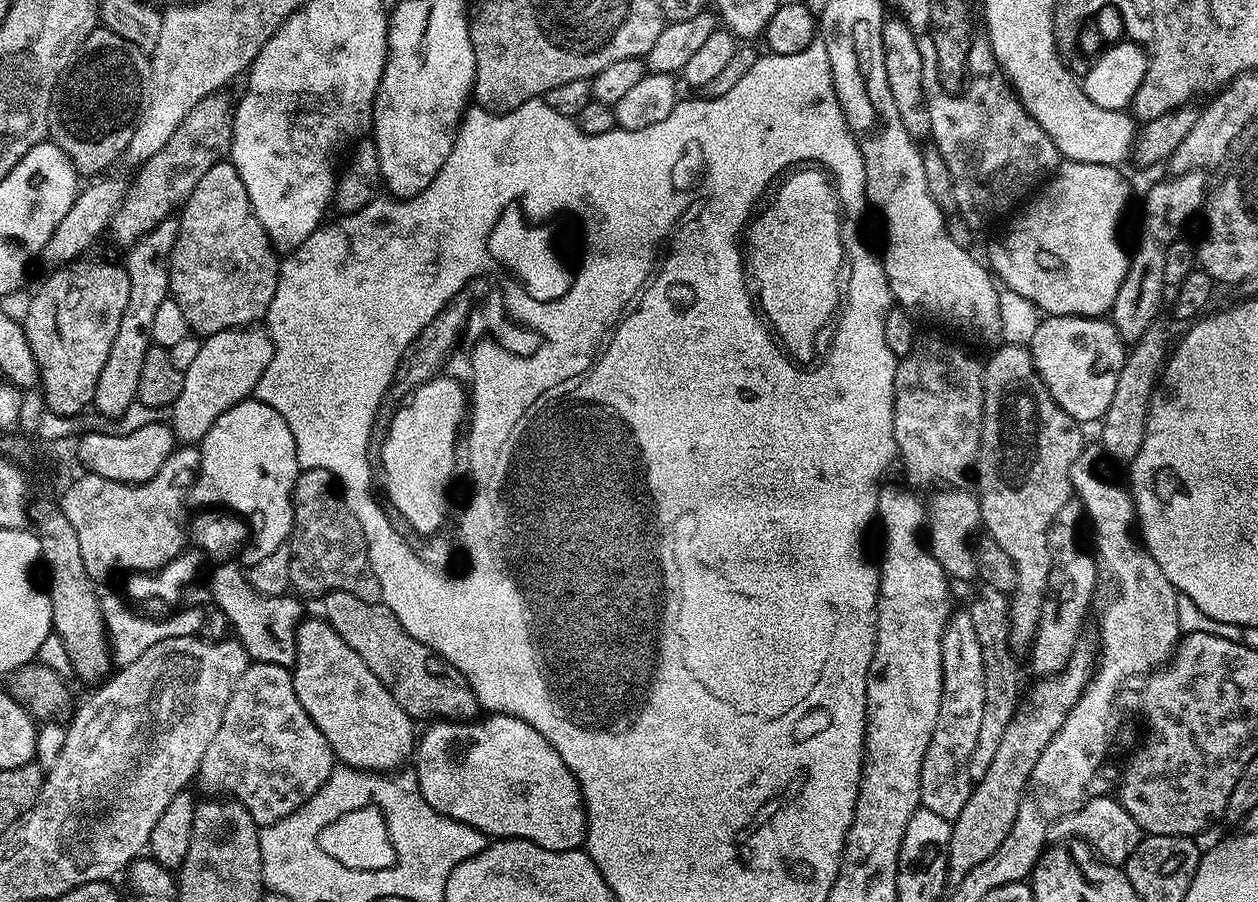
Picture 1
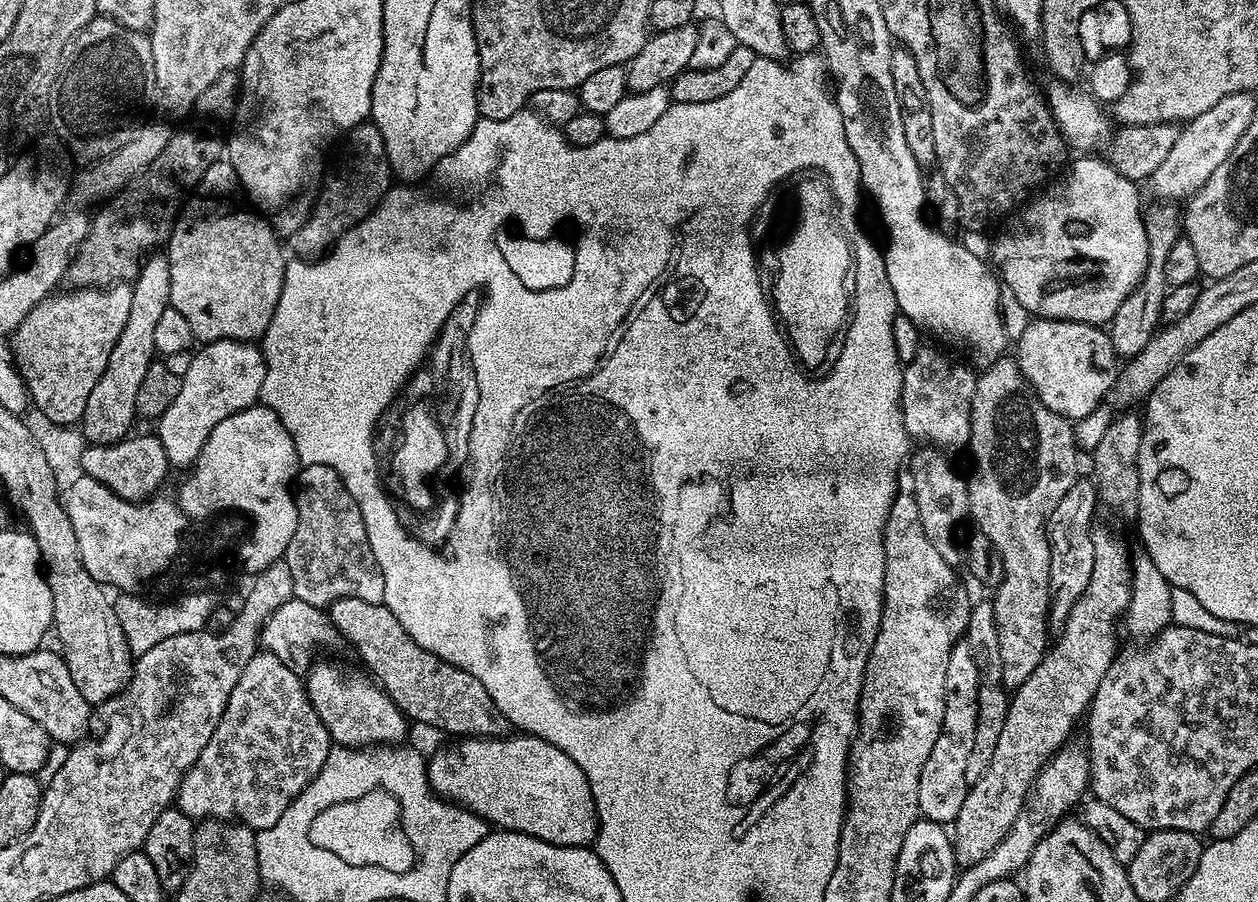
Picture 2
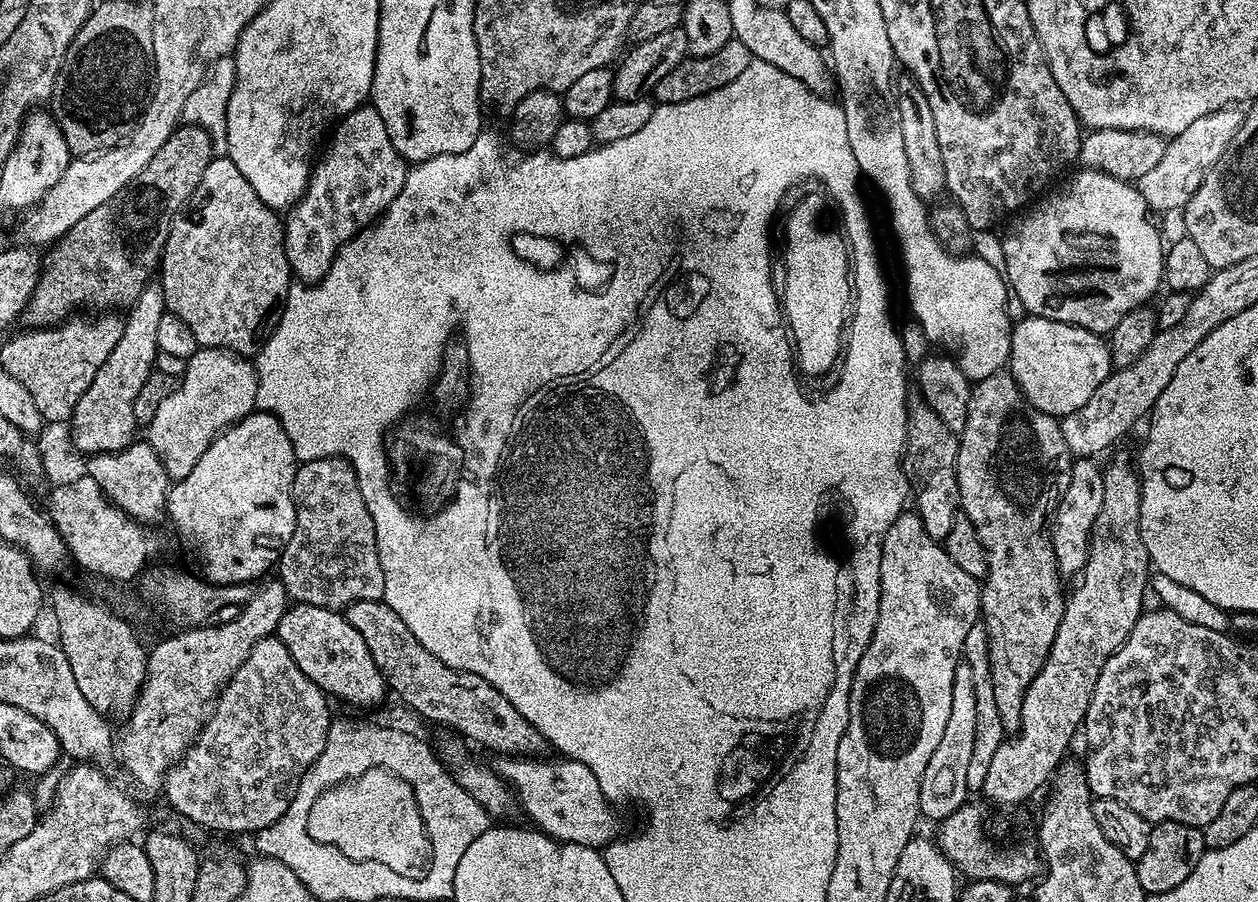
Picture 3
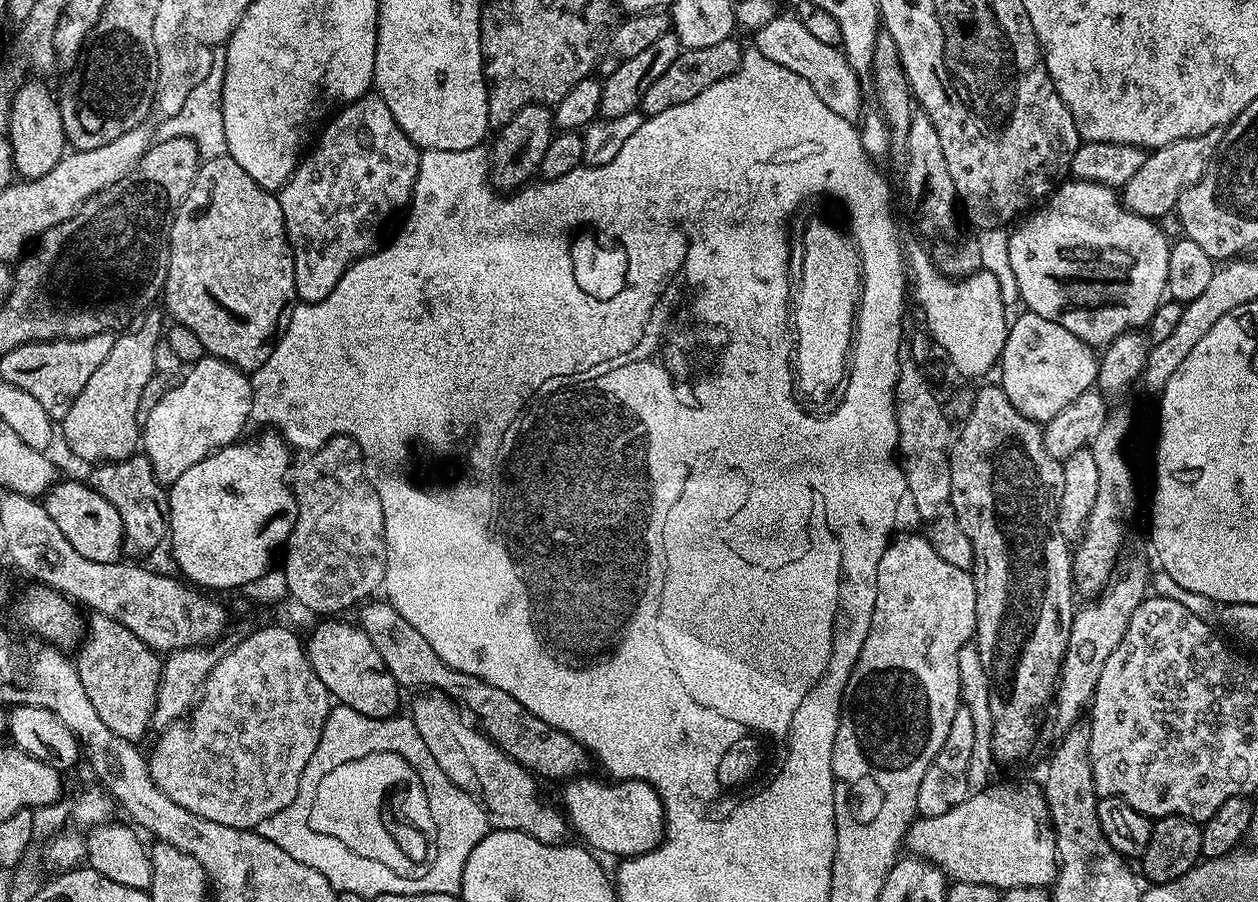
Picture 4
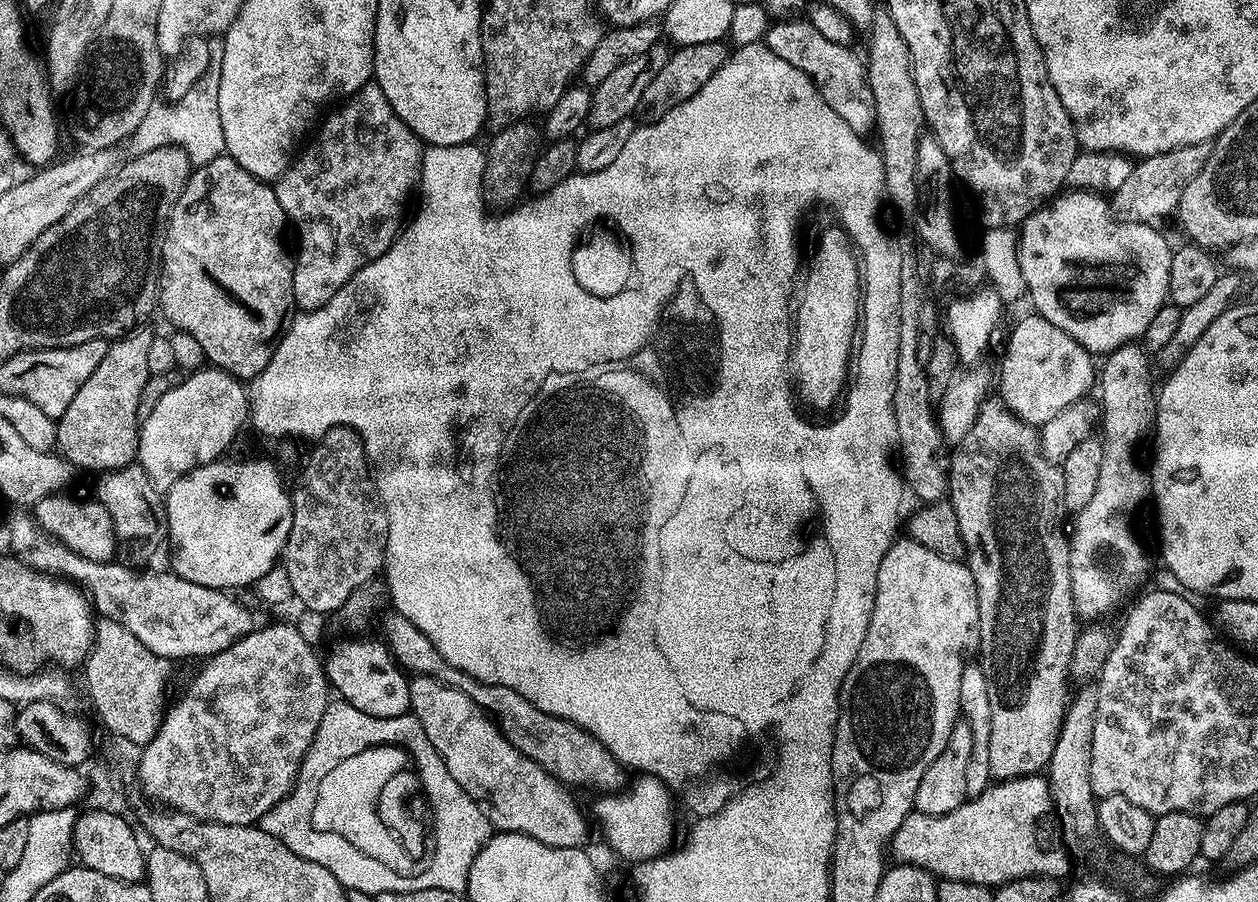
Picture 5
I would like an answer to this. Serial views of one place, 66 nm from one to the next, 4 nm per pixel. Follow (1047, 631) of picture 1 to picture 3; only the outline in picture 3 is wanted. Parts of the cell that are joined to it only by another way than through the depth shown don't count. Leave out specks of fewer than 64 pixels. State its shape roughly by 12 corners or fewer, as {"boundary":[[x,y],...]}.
{"boundary":[[1072,462],[1050,521],[1061,577],[1088,564],[1102,510],[1101,465]]}

